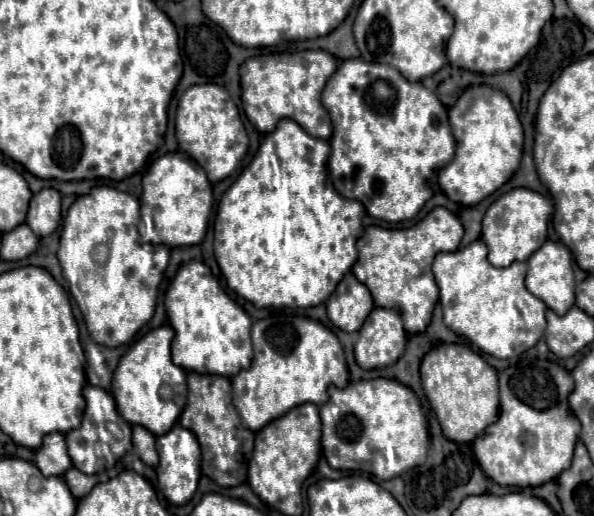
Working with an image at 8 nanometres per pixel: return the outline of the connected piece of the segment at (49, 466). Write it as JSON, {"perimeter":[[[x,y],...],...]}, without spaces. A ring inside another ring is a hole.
{"perimeter":[[[53,432],[45,436],[41,448],[35,450],[35,464],[43,476],[63,476],[71,468],[71,460],[65,448],[65,436]]]}

